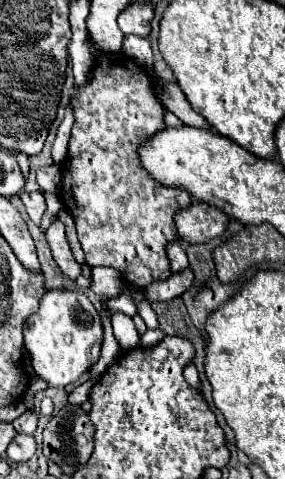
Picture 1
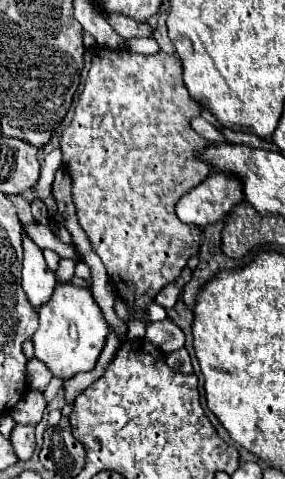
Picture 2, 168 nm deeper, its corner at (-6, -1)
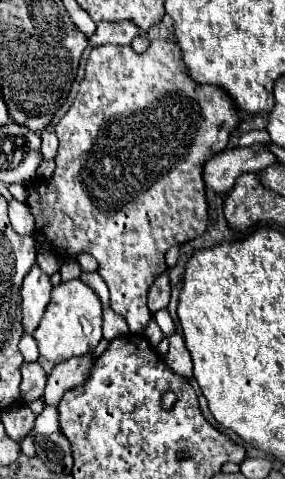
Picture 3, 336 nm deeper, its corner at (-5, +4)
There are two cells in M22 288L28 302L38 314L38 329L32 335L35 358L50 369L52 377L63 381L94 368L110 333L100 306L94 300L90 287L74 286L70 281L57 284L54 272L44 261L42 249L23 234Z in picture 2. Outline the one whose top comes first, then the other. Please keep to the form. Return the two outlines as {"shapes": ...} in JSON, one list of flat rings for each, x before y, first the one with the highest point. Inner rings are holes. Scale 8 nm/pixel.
{"shapes":[[[23,234,22,288,36,311,47,304,55,290,56,277,44,261,42,249]],[[70,281,57,284,52,298,40,307,38,329,32,335,35,358,50,369,52,377,63,381,94,368,110,333,100,306,94,300,90,287,74,286]]]}

